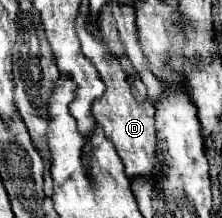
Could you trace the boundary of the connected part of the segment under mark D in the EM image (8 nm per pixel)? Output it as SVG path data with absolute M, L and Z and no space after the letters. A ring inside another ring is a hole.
M79 16L79 22L77 22L77 34L79 34L79 40L81 40L81 48L83 48L83 54L93 62L93 66L99 70L99 76L101 80L105 82L107 86L107 92L103 98L95 100L95 104L91 106L91 114L95 118L95 124L99 128L103 128L105 136L115 144L117 148L117 154L119 158L123 160L123 166L125 166L125 174L129 180L135 180L135 178L149 178L153 176L157 170L159 170L159 162L157 162L157 136L155 136L155 106L145 98L141 104L137 104L133 92L131 92L131 86L127 82L127 76L129 74L135 74L129 58L125 58L125 54L115 54L111 52L109 48L103 48L103 44L99 44L99 40L91 40L91 36L87 36L87 28L85 28L85 20L87 16ZM103 52L111 52L111 60L103 60Z

